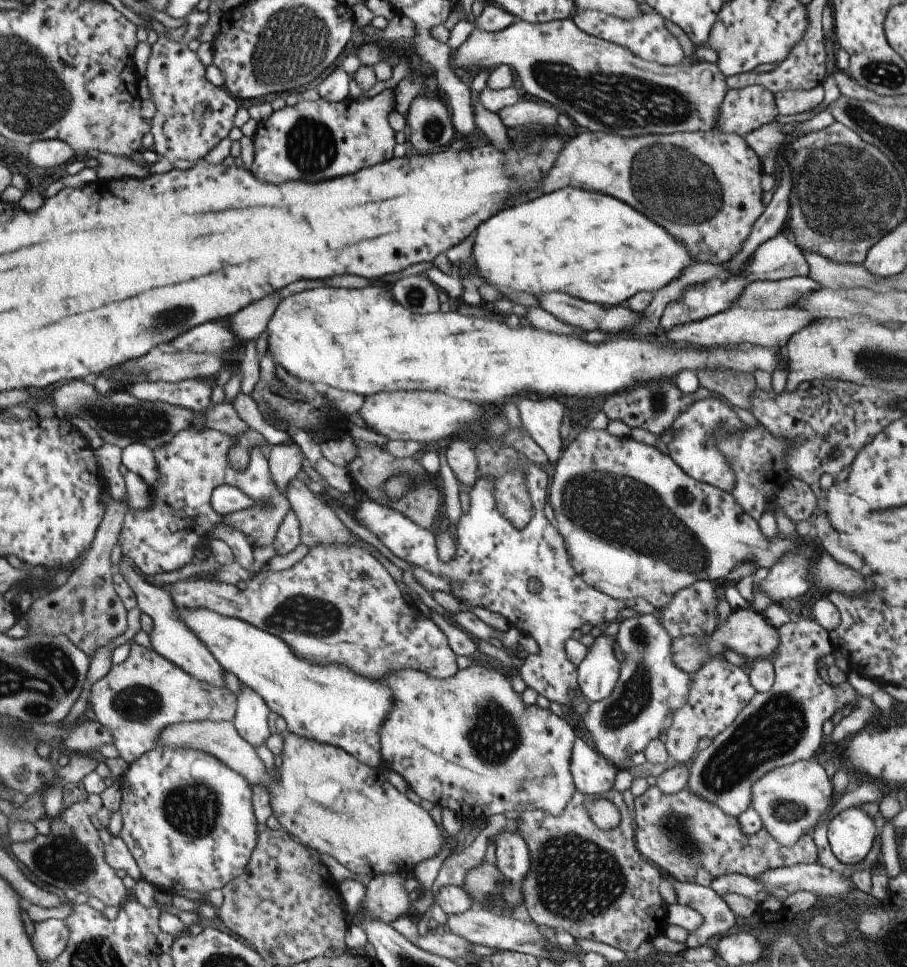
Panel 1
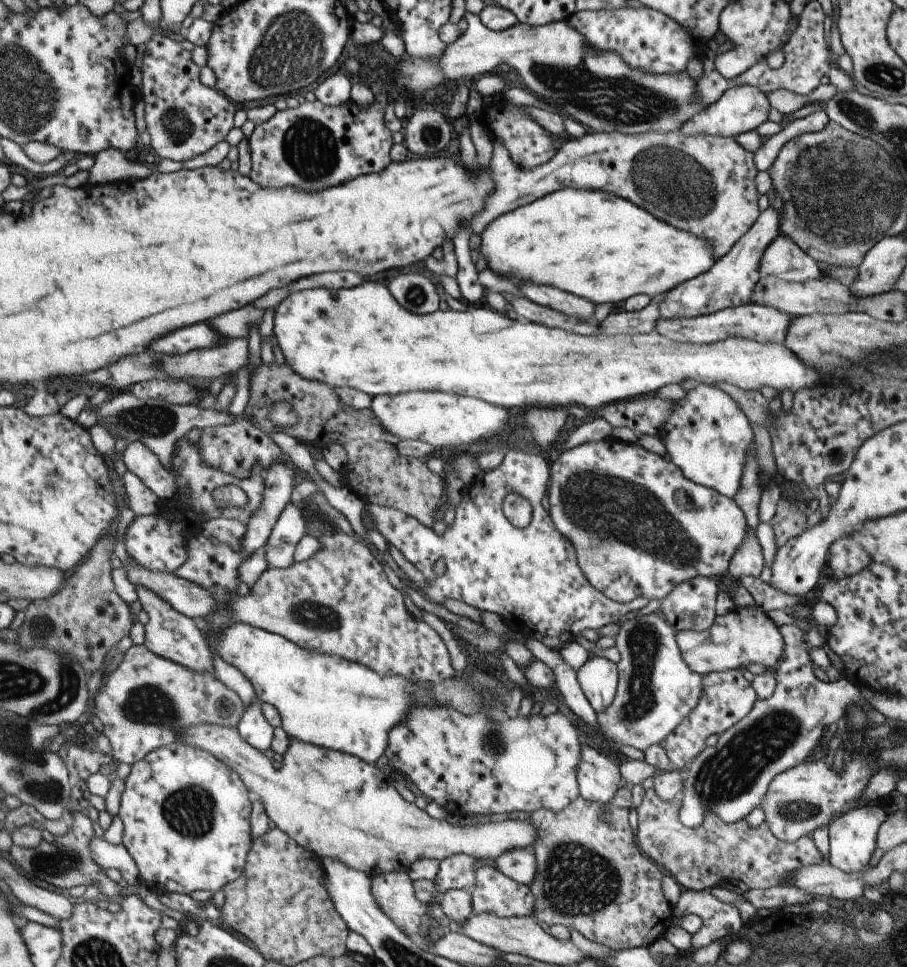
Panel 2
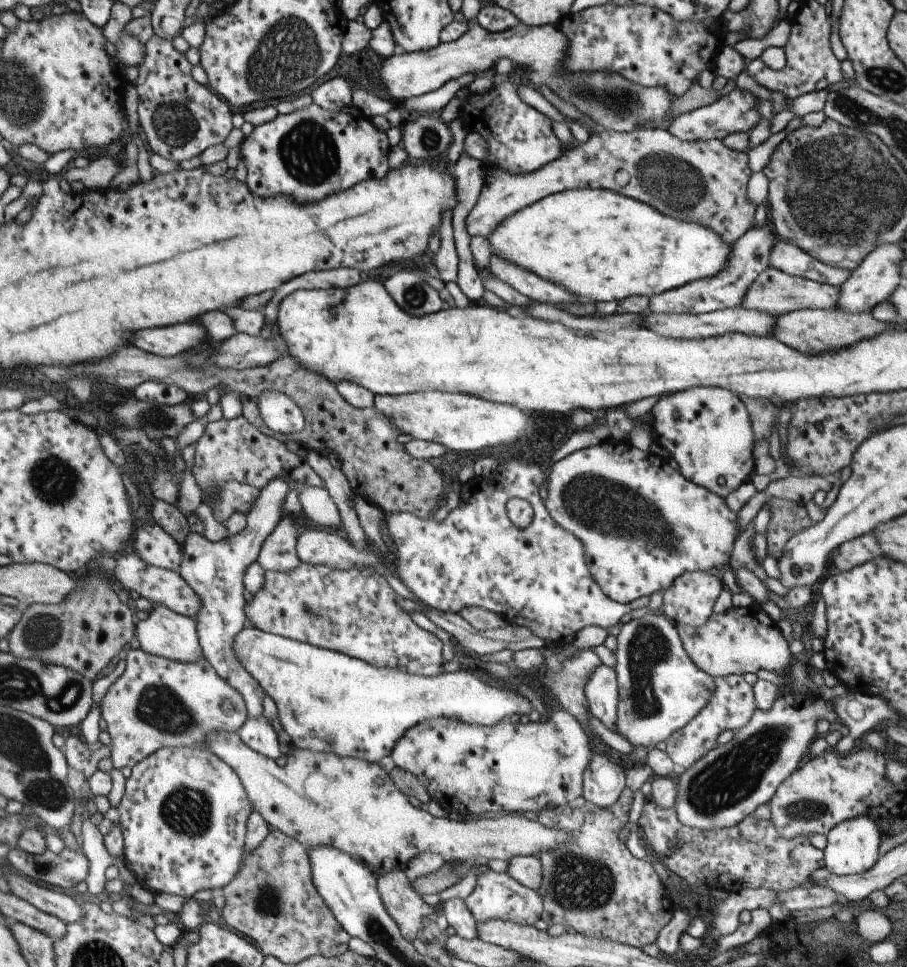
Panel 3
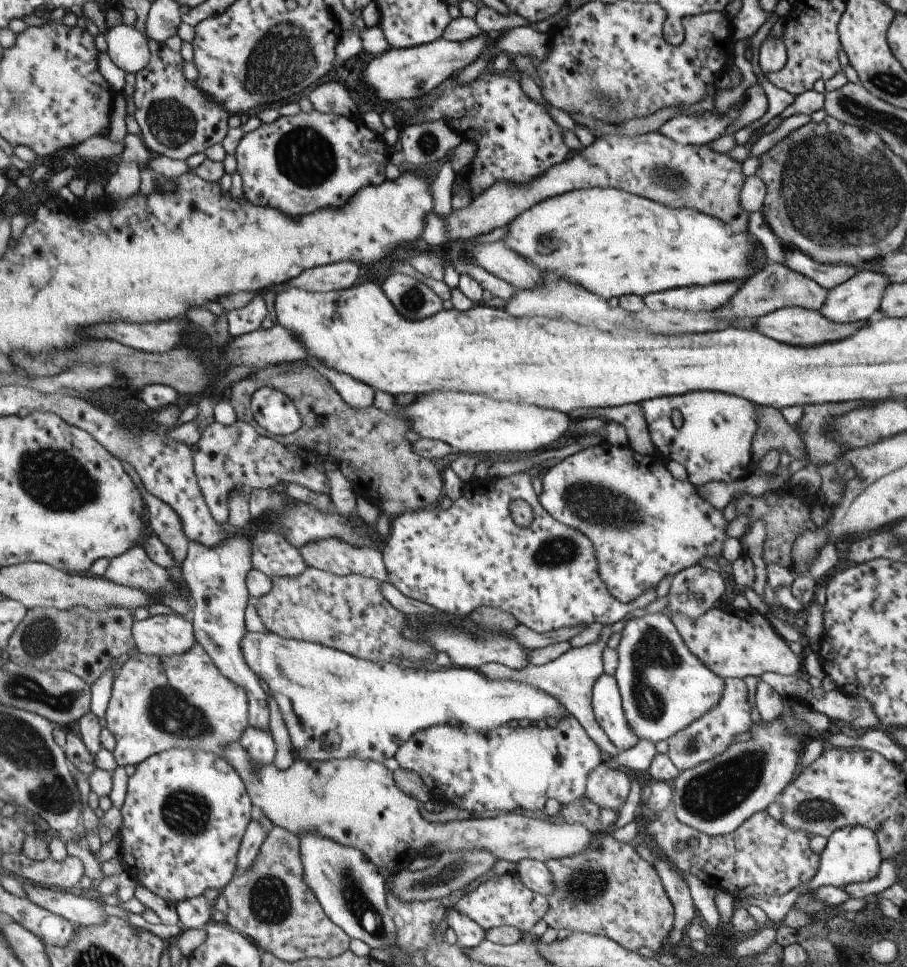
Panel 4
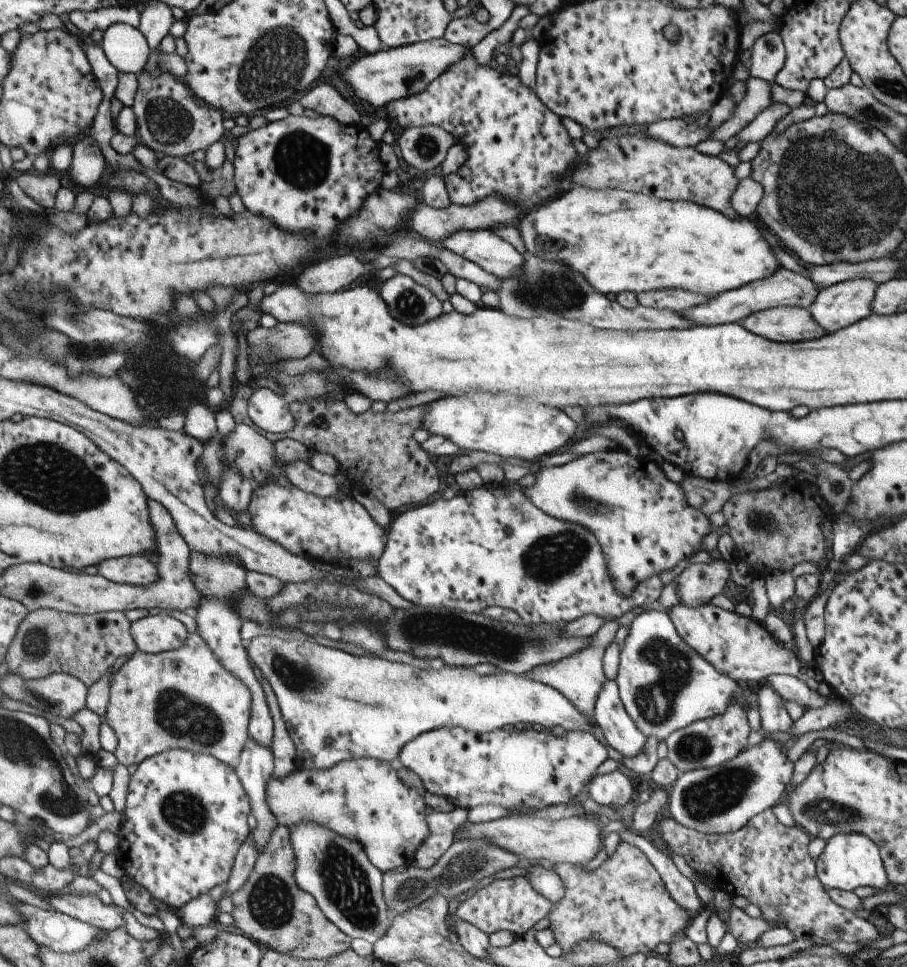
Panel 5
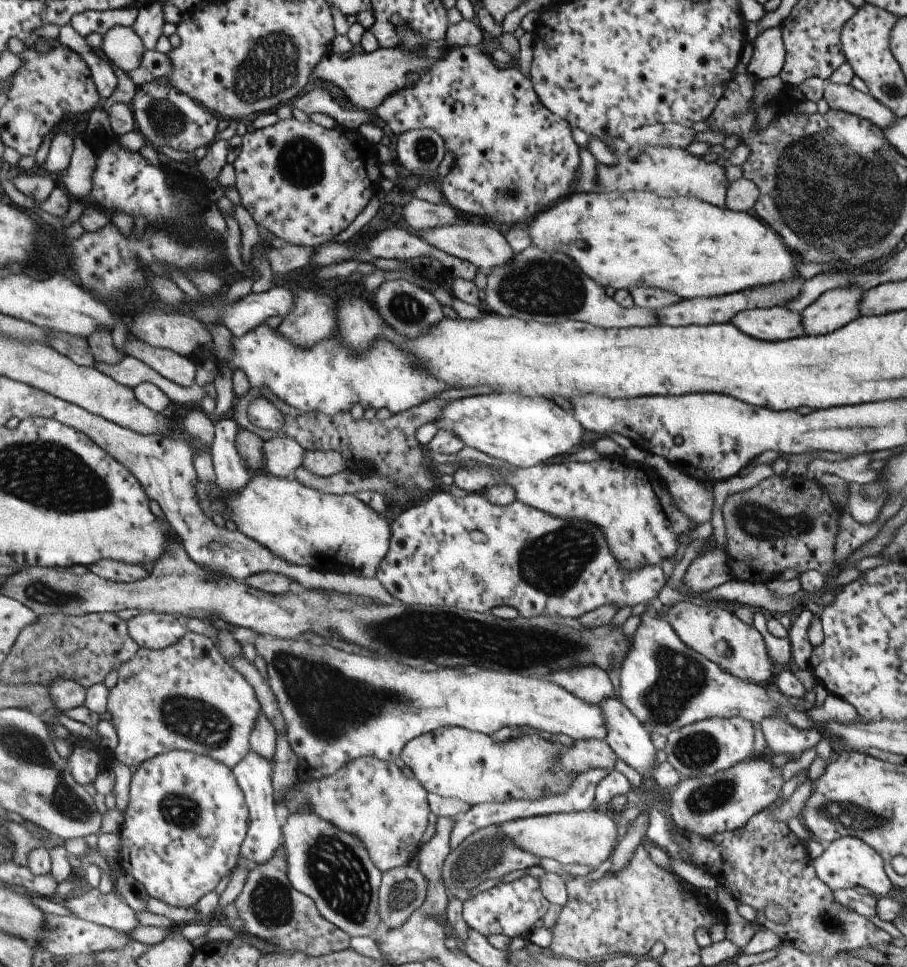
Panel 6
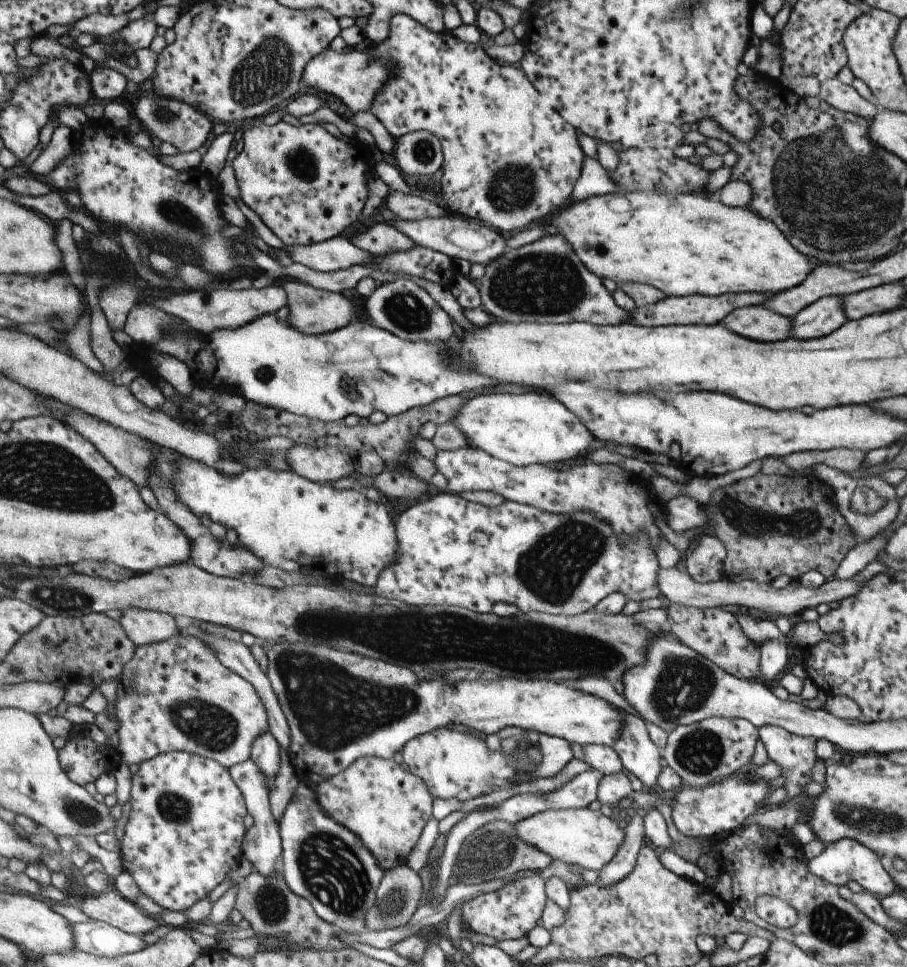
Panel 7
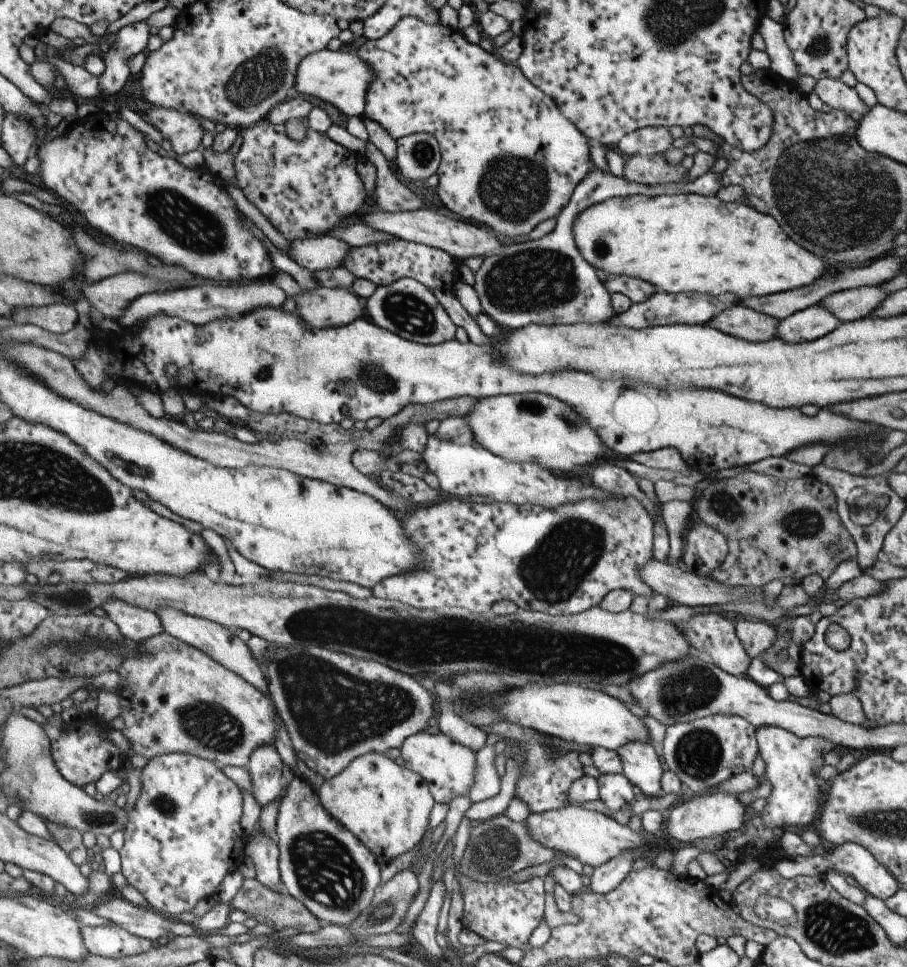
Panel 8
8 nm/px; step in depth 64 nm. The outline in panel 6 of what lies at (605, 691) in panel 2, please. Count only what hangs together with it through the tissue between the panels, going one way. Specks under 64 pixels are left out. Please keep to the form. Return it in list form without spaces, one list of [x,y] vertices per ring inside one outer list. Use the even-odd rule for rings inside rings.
[[[612,695],[597,705],[603,711],[607,725],[605,741],[610,748],[643,777],[651,777],[657,750],[650,741],[650,733],[618,697]]]

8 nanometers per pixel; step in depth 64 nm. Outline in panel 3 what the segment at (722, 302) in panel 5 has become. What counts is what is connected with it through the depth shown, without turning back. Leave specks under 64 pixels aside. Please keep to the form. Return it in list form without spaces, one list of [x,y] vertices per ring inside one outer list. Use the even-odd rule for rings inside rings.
[[[766,268],[744,296],[742,300],[742,308],[748,310],[758,310],[758,312],[768,312],[768,314],[775,316],[786,314],[786,312],[793,312],[794,310],[805,309],[823,309],[823,310],[836,310],[840,298],[840,285],[828,286],[828,284],[820,284],[818,282],[810,281],[798,276],[790,276],[776,270],[776,268]]]

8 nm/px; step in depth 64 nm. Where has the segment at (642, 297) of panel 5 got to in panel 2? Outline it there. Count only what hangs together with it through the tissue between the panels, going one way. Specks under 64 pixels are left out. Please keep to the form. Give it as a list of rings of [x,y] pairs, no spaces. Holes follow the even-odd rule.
[[[772,200],[748,233],[732,246],[728,254],[716,261],[711,270],[666,292],[658,306],[661,318],[695,318],[750,303],[752,290],[760,279],[764,250],[780,235],[780,209],[781,203]]]

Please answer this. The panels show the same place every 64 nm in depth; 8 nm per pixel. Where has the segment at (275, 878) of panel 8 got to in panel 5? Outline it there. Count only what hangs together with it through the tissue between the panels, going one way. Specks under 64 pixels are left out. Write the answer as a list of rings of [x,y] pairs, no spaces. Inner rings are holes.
[[[248,738],[247,745],[244,746],[244,750],[242,750],[238,762],[238,766],[233,769],[236,772],[236,776],[240,780],[240,784],[244,786],[244,790],[246,790],[246,794],[248,796],[248,802],[250,802],[251,812],[256,820],[256,826],[250,829],[249,835],[252,836],[250,840],[252,840],[252,844],[258,848],[258,852],[262,852],[266,846],[268,846],[268,842],[272,840],[272,832],[278,828],[278,820],[276,820],[276,816],[274,816],[274,812],[270,810],[270,806],[268,806],[268,802],[266,802],[266,786],[268,786],[268,780],[273,777],[273,765],[274,765],[274,756],[272,756],[271,748],[268,746],[262,746],[262,744],[258,744],[256,740],[252,740],[252,738]]]

